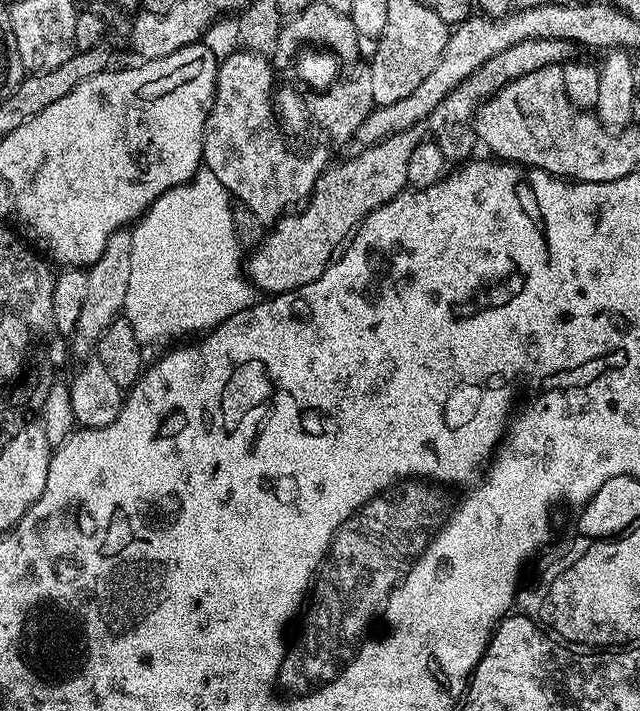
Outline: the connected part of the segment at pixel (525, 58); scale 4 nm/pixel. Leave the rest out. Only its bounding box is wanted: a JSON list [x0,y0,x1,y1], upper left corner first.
[426,38,574,162]

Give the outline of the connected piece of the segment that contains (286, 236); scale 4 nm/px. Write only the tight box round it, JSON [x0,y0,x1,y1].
[246,131,418,294]

